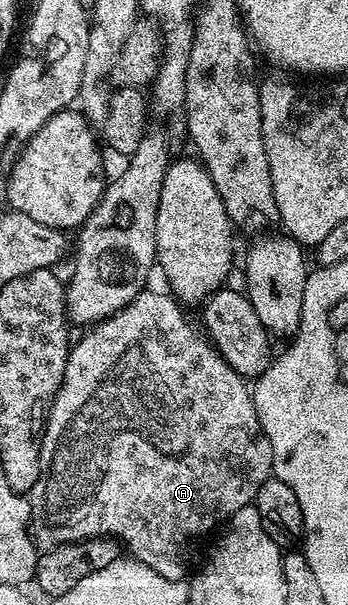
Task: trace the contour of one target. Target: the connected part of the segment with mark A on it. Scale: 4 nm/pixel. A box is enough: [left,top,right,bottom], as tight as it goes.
[28,289,274,581]

